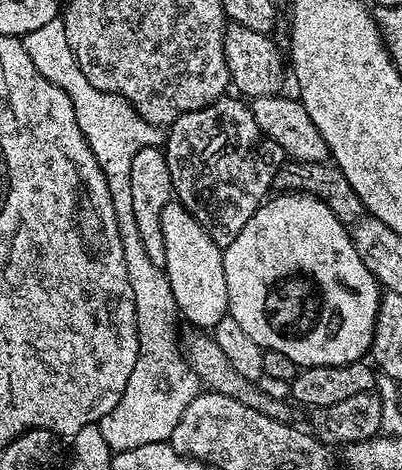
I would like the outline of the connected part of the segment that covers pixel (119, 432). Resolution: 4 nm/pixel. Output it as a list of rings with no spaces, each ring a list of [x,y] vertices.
[[[61,19],[44,23],[44,27],[27,33],[21,42],[36,71],[40,71],[46,81],[56,83],[72,101],[76,123],[80,123],[80,131],[84,139],[88,139],[88,147],[92,147],[92,155],[96,155],[100,171],[104,171],[104,179],[112,195],[112,211],[116,211],[120,243],[124,247],[124,267],[128,267],[132,299],[136,299],[136,367],[132,367],[132,375],[128,379],[128,387],[124,387],[124,395],[120,395],[120,403],[116,403],[108,415],[101,417],[97,426],[114,453],[132,451],[132,447],[144,447],[147,443],[169,442],[172,431],[176,431],[176,423],[180,423],[180,415],[184,415],[188,403],[198,397],[200,382],[182,352],[178,329],[180,314],[166,271],[163,266],[148,259],[148,251],[144,251],[144,242],[136,227],[136,215],[132,211],[132,158],[144,151],[144,147],[161,146],[163,130],[143,119],[120,95],[100,91],[84,79],[84,71],[80,71],[68,47]]]

